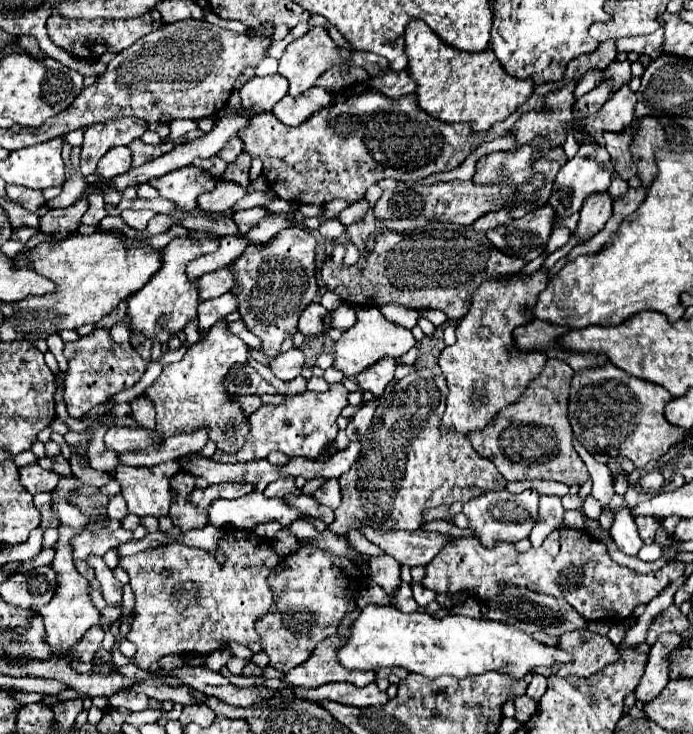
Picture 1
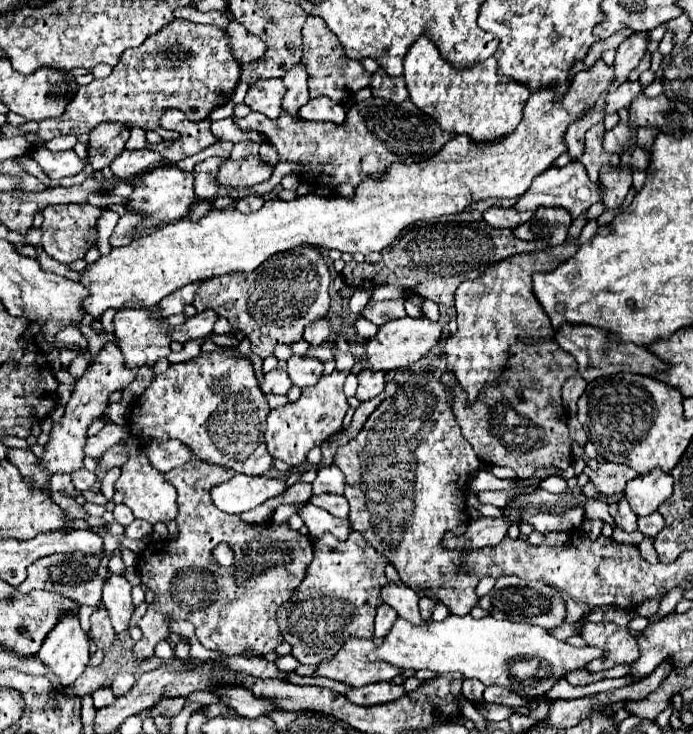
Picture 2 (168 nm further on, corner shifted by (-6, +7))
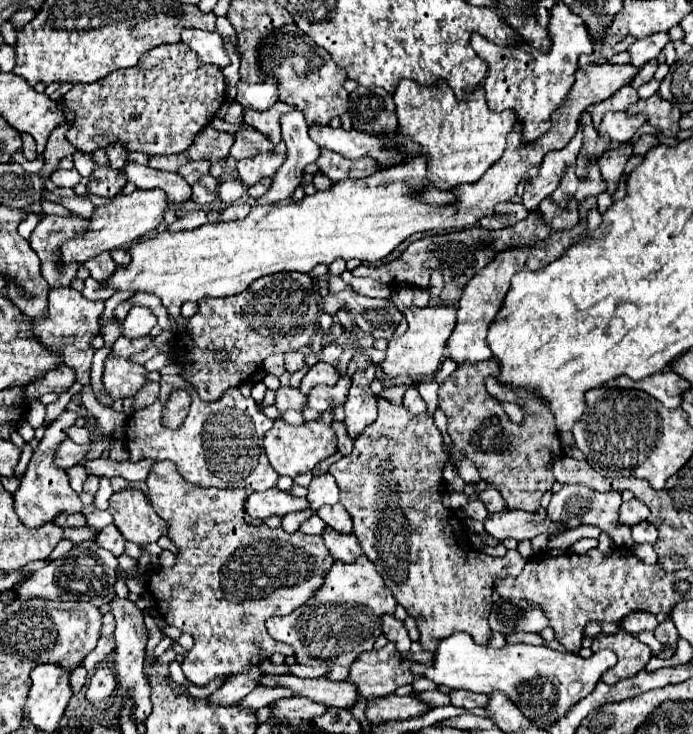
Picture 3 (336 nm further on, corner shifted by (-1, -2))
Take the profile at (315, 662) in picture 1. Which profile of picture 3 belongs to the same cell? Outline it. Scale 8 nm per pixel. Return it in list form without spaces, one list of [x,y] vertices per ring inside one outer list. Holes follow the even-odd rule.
[[[388,642],[384,648],[380,650],[368,650],[368,652],[362,652],[350,666],[350,674],[348,674],[348,682],[354,682],[358,686],[358,694],[362,698],[370,698],[370,696],[384,696],[384,694],[392,694],[398,686],[404,686],[404,684],[412,684],[414,682],[414,674],[410,672],[410,664],[418,660],[418,662],[432,662],[432,654],[428,654],[426,650],[420,648],[420,642],[414,642],[414,648],[406,654],[406,658],[402,654],[396,652],[396,646],[394,642]]]

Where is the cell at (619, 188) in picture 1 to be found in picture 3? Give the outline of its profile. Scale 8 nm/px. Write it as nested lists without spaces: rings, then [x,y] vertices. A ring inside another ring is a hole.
[[[642,134],[640,138],[638,138],[638,142],[634,144],[634,154],[638,154],[638,156],[644,156],[652,146],[656,146],[658,144],[658,138],[654,136],[654,134]]]

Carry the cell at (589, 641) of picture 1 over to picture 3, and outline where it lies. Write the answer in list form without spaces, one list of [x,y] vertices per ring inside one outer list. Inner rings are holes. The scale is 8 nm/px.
[[[620,630],[618,634],[598,634],[592,640],[592,652],[602,648],[612,648],[612,652],[618,656],[616,666],[602,676],[602,682],[606,684],[616,684],[624,678],[636,676],[652,656],[652,650],[626,630]]]

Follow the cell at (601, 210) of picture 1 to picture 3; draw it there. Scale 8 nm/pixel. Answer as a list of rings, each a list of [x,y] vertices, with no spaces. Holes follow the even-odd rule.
[[[620,146],[616,150],[606,150],[604,156],[598,160],[602,178],[606,182],[606,192],[612,196],[616,192],[618,180],[624,174],[624,166],[632,156],[632,146]]]

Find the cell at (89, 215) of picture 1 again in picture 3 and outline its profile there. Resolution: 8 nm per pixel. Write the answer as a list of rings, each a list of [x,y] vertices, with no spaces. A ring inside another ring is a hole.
[[[98,254],[96,258],[86,260],[84,268],[90,270],[90,276],[100,282],[100,280],[106,280],[116,270],[116,262],[110,258],[110,254]]]

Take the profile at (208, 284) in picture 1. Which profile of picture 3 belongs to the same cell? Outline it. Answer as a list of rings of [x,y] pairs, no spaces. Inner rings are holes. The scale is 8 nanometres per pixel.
[[[134,306],[128,312],[126,322],[122,324],[122,336],[138,338],[142,334],[148,334],[154,326],[156,326],[156,314],[146,306]]]

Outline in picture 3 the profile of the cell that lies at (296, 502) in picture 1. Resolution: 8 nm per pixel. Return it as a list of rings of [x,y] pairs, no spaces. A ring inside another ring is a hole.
[[[334,504],[334,506],[322,506],[318,512],[316,512],[330,528],[342,532],[342,534],[348,534],[352,532],[352,518],[350,514],[346,512],[346,508],[342,504]]]

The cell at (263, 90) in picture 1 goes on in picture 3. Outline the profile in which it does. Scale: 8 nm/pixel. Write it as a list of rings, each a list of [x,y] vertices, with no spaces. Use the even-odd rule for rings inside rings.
[[[276,102],[270,110],[266,112],[256,112],[256,110],[244,110],[244,122],[254,126],[258,132],[270,136],[272,144],[280,142],[280,114],[292,110],[284,102]]]

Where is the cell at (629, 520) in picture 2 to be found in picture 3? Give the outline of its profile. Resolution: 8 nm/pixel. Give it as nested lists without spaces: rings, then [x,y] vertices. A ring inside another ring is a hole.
[[[564,484],[564,488],[552,496],[552,500],[546,508],[546,518],[550,518],[552,522],[558,522],[562,526],[562,532],[576,528],[580,524],[594,524],[594,526],[602,528],[602,532],[606,532],[610,538],[614,538],[614,542],[618,546],[630,548],[634,544],[634,540],[630,536],[630,528],[618,526],[620,504],[622,504],[620,492],[602,494],[602,492],[596,492],[596,490],[582,486],[582,484]]]

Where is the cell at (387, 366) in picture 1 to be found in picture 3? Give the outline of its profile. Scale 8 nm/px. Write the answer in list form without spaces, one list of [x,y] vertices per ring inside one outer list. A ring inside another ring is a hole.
[[[364,374],[352,376],[352,386],[344,410],[346,410],[346,428],[352,438],[356,438],[368,424],[376,420],[378,398],[372,394],[370,380]]]

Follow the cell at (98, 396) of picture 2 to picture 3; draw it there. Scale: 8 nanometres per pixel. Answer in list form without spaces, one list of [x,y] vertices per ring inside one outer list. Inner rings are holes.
[[[64,410],[48,428],[44,438],[40,440],[38,448],[34,450],[30,464],[26,468],[26,474],[18,486],[18,490],[14,492],[14,502],[16,502],[16,514],[18,518],[30,526],[30,528],[38,528],[50,520],[54,520],[56,514],[60,512],[80,512],[82,510],[82,502],[78,498],[78,494],[70,488],[70,480],[66,470],[62,470],[60,466],[54,466],[54,454],[60,446],[60,442],[64,442],[66,432],[70,426],[74,426],[78,420],[78,414],[72,410]]]

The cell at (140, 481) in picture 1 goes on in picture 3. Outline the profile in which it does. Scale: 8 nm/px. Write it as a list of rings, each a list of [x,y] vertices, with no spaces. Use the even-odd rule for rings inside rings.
[[[138,488],[114,492],[108,512],[114,516],[114,524],[122,536],[140,546],[156,542],[168,530],[166,522],[156,514],[150,500]]]

